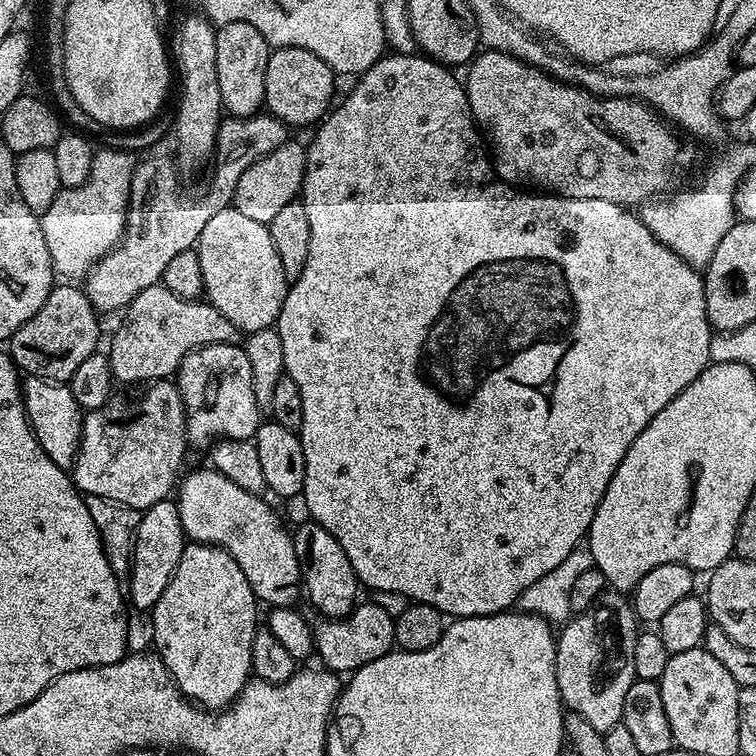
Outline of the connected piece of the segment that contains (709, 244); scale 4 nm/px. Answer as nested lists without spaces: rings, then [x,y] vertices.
[[[734,149],[732,156],[718,161],[705,174],[704,181],[693,192],[677,191],[671,198],[645,203],[638,212],[640,219],[656,235],[658,242],[674,250],[674,254],[681,256],[693,268],[703,269],[710,262],[710,258],[714,258],[714,250],[718,247],[718,242],[722,242],[726,230],[730,230],[730,226],[738,219],[736,187],[746,171],[743,164],[743,150]]]

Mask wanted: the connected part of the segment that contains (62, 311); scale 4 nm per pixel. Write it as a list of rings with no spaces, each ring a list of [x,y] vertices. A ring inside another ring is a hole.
[[[57,283],[46,302],[42,302],[42,310],[38,310],[30,322],[26,322],[6,341],[6,351],[21,373],[43,380],[66,382],[74,370],[78,370],[78,365],[97,351],[101,317],[90,302],[87,291],[72,284],[75,283]]]

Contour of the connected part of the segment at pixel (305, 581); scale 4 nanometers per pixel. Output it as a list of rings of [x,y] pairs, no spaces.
[[[309,522],[299,525],[292,532],[292,541],[294,554],[298,554],[300,583],[306,600],[308,596],[309,602],[321,612],[319,615],[329,620],[349,616],[358,603],[356,591],[361,591],[362,585],[354,574],[354,566],[350,566],[350,558],[346,558],[346,550],[338,546],[338,538],[320,524]]]

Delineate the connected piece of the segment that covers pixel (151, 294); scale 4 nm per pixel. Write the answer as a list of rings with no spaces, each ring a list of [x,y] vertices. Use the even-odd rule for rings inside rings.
[[[163,283],[142,290],[142,294],[138,294],[138,298],[131,300],[128,307],[123,309],[123,316],[124,321],[117,326],[116,333],[112,336],[112,349],[107,349],[106,352],[112,375],[119,383],[120,380],[124,384],[140,384],[143,380],[167,380],[175,377],[186,354],[190,354],[194,349],[205,348],[211,344],[240,344],[242,340],[240,329],[234,326],[234,322],[229,322],[213,304],[209,304],[207,299],[178,298],[178,294],[164,287]]]

